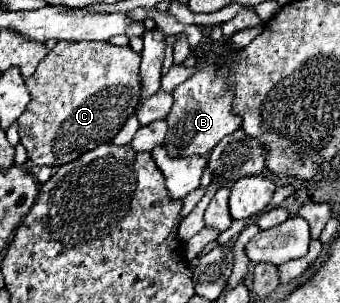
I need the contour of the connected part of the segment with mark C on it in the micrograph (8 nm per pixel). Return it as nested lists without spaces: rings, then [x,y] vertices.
[[[57,42],[47,58],[37,66],[35,74],[27,80],[31,102],[17,118],[21,144],[27,148],[29,160],[39,166],[61,166],[73,162],[99,144],[111,142],[139,104],[139,64],[141,54],[131,46],[113,46],[107,42]]]

